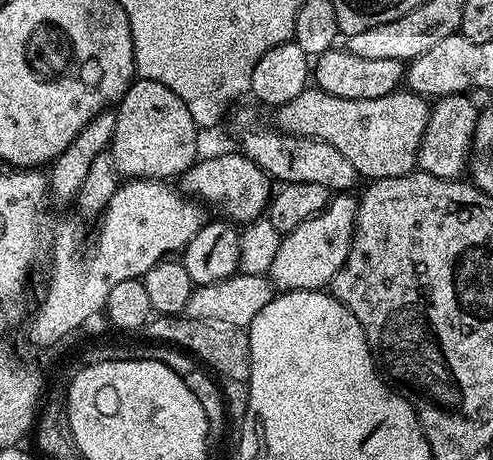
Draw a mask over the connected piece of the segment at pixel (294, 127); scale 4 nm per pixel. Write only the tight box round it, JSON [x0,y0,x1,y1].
[276,87,431,178]

